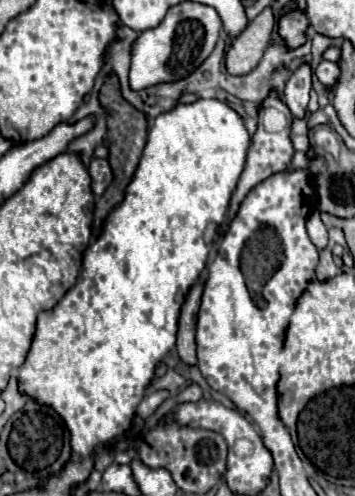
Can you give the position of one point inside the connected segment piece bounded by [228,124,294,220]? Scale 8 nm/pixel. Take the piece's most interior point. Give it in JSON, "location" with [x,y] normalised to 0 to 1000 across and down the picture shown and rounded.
{"location":[763,306]}

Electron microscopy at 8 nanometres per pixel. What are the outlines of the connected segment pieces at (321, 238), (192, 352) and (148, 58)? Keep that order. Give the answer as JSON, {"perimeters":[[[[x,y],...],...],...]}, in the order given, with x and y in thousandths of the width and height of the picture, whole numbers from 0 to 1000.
{"perimeters":[[[[896,423],[868,440],[862,456],[868,456],[868,472],[873,472],[879,492],[896,500],[896,508],[907,508],[907,500],[918,500],[918,492],[924,492],[924,464],[901,444],[901,427]]],[[[546,573],[535,593],[524,597],[524,609],[507,629],[507,649],[501,649],[501,718],[524,738],[552,738],[552,690],[546,690],[546,661],[552,661],[552,633],[563,625],[563,597],[569,597],[569,577]]],[[[513,4],[485,12],[451,52],[394,65],[366,101],[366,177],[400,181],[451,165],[490,165],[552,141],[603,101],[625,40],[597,12]]]]}

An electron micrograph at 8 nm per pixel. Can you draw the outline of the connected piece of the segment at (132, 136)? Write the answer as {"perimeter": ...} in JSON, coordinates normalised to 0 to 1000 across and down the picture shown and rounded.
{"perimeter":[[[310,149],[293,157],[293,169],[282,177],[282,190],[276,190],[276,202],[282,202],[282,214],[299,222],[299,254],[304,254],[304,298],[310,298],[310,335],[315,335],[315,347],[321,347],[321,363],[315,371],[299,379],[299,387],[276,399],[270,407],[270,423],[265,423],[265,472],[282,468],[282,456],[287,456],[287,444],[304,435],[304,427],[315,419],[327,419],[344,399],[349,399],[349,379],[361,375],[389,327],[394,327],[394,315],[400,315],[400,302],[406,302],[406,290],[411,290],[411,274],[417,274],[417,238],[406,226],[383,222],[366,206],[355,206],[338,190],[338,165],[332,165],[332,153],[327,149]]]}

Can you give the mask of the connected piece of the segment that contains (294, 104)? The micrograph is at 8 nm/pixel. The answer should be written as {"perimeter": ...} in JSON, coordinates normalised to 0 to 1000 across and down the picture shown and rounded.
{"perimeter":[[[856,125],[823,145],[823,153],[811,157],[800,185],[794,185],[794,202],[828,234],[851,238],[862,230],[873,181],[879,181],[879,137],[873,137],[873,129]]]}

